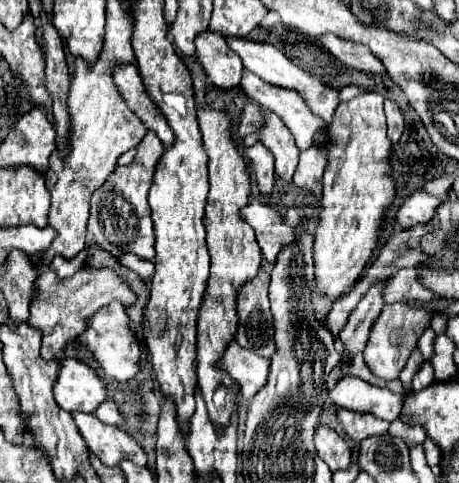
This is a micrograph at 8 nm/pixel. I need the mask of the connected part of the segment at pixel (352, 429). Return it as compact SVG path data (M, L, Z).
M338 409L338 421L342 423L342 429L346 431L346 435L356 443L372 435L386 435L388 425L390 425L374 417L372 413L360 413L360 411L350 411L350 409Z

